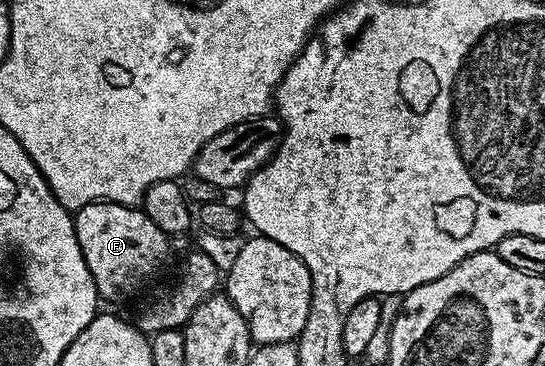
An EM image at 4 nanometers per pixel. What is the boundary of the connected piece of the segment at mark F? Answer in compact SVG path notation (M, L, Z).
M107 202L87 204L75 212L74 223L82 258L86 258L96 291L103 299L124 300L142 291L168 256L170 238L139 207Z

